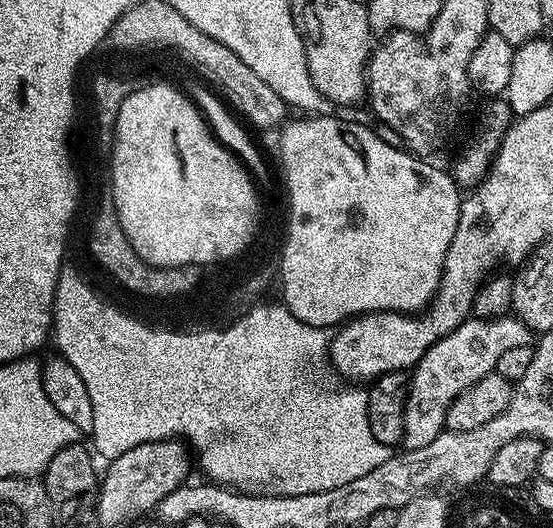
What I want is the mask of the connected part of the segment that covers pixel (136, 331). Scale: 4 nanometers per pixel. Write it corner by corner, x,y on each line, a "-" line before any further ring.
59,273
55,289
55,309
53,311
53,342
59,345
58,353
85,380
85,392
89,392
91,401
91,425
89,433
95,441
93,450
100,459
110,460
129,452
129,448
137,448
146,442
164,440
182,440
189,444
192,451
199,453
199,466
208,474
212,483
238,490
241,494
264,493
284,498
285,496
301,496
332,490
338,486
349,484
361,476
365,476
373,468
377,468
389,456
389,448
373,436
373,428
369,428
369,412
367,411
367,390
359,384
343,384
341,378
329,361
329,334
324,327
310,326
297,316
287,311
286,306
255,306
248,314
243,314
235,323
225,325
223,334
155,334
155,330
143,330
143,326
135,326
135,322
127,322
127,318
119,318
115,310
107,310
95,302
95,294
87,290
87,286
79,286
79,278
75,274

